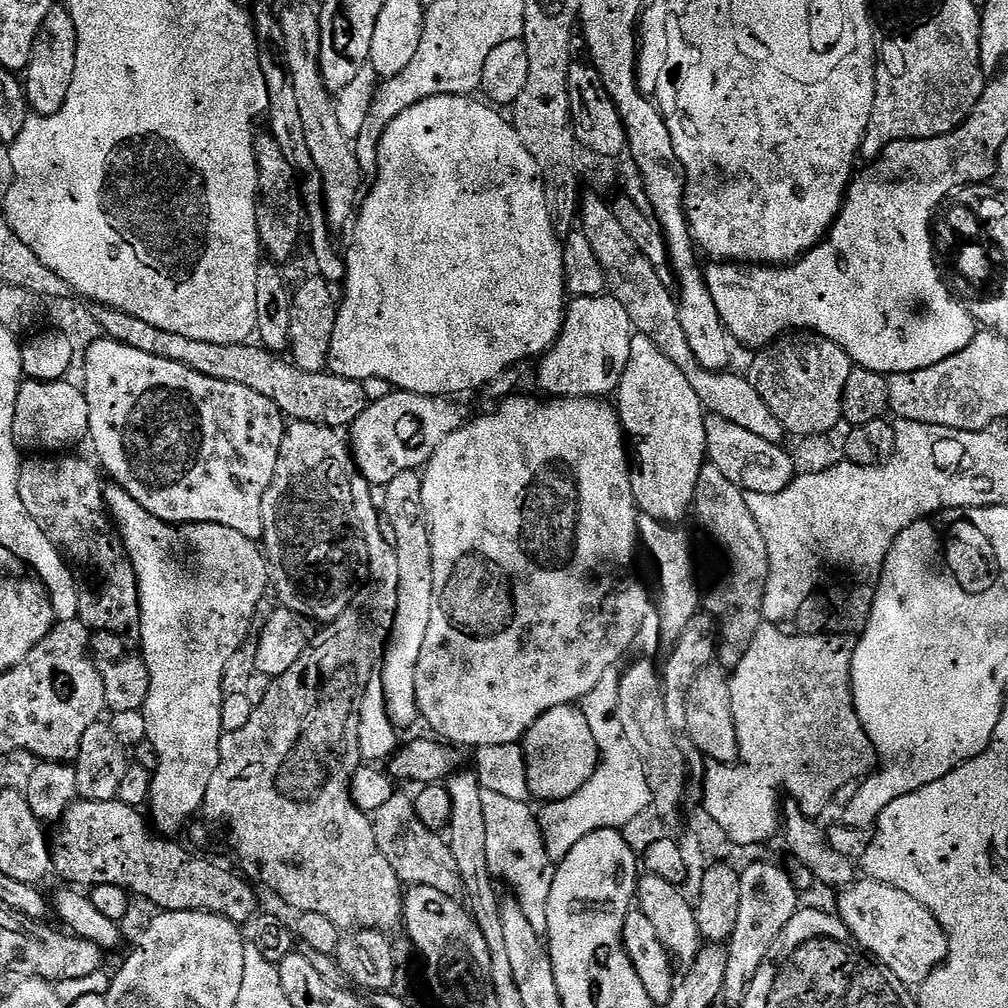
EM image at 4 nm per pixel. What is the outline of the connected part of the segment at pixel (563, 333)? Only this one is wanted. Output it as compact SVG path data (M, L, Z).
M577 296L567 305L564 314L564 325L553 342L551 348L539 357L540 369L536 372L536 380L540 388L552 398L565 396L590 396L604 398L615 393L620 387L620 379L626 370L626 362L630 362L630 342L634 329L630 322L630 314L612 296Z

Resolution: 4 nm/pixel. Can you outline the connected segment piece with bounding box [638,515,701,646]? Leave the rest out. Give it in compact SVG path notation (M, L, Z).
M645 515L638 520L639 543L643 551L644 548L648 551L656 567L656 584L660 593L657 596L655 593L654 600L660 614L660 638L668 646L674 646L682 638L686 626L690 626L692 619L701 611L700 588L696 585L696 556L692 553L691 538L682 529Z

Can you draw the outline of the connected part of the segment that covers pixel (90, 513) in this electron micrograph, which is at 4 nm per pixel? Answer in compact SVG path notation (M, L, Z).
M40 454L37 455L40 456L37 460L25 459L21 463L20 473L18 474L18 494L22 494L22 506L26 506L29 516L44 531L44 536L60 551L60 555L74 569L74 580L78 588L80 584L80 612L78 612L78 619L92 632L112 632L115 636L131 637L131 632L133 635L140 627L140 595L138 594L138 586L136 585L136 572L132 569L132 563L128 560L123 543L118 539L117 533L114 531L113 521L108 515L108 510L104 503L104 488L102 487L102 483L100 484L101 473L91 459L88 461L83 460L80 456L64 455L68 454Z

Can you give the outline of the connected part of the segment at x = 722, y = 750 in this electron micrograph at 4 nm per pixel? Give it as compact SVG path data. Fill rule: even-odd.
M719 662L705 666L694 678L690 694L686 698L686 722L683 731L688 732L692 744L709 761L729 766L737 763L740 751L736 737L736 723L730 706L729 673Z

